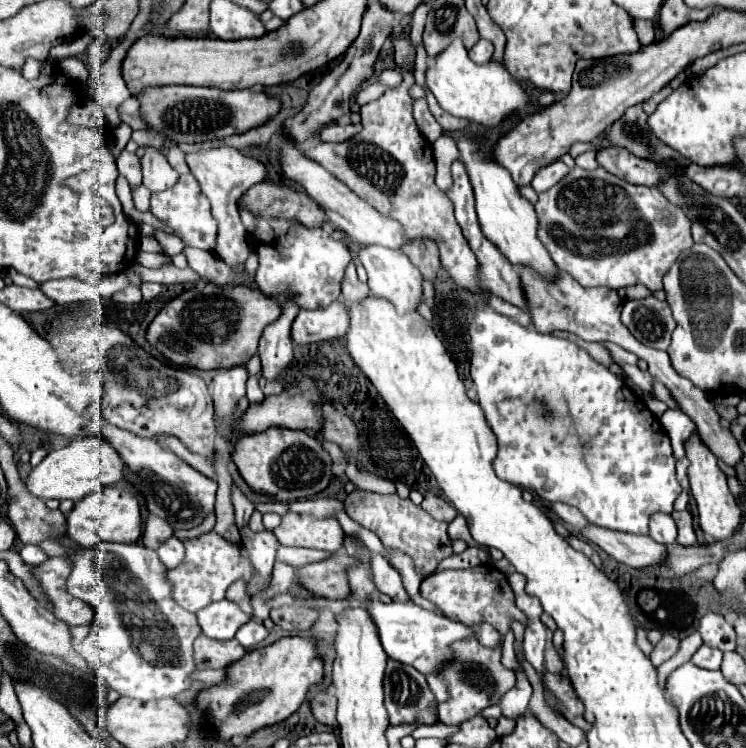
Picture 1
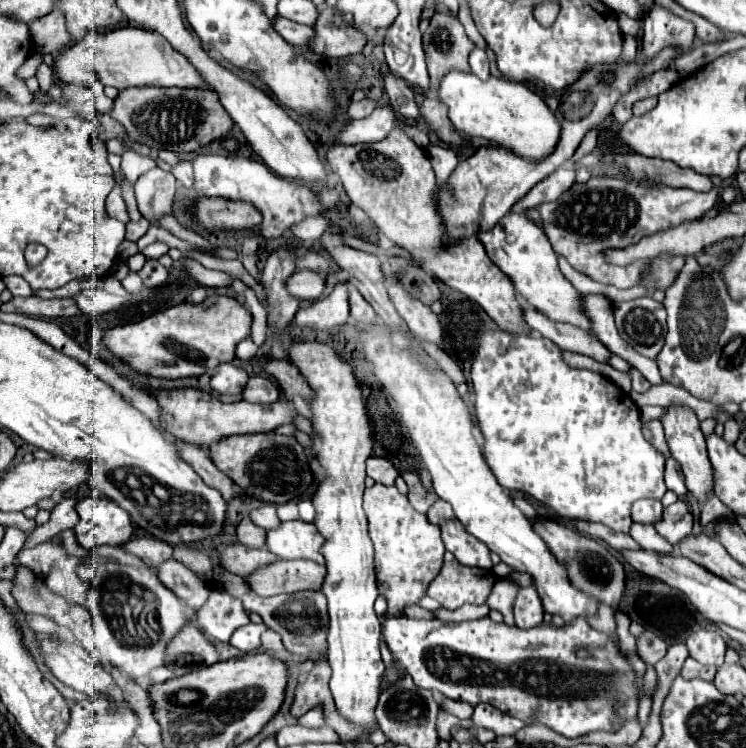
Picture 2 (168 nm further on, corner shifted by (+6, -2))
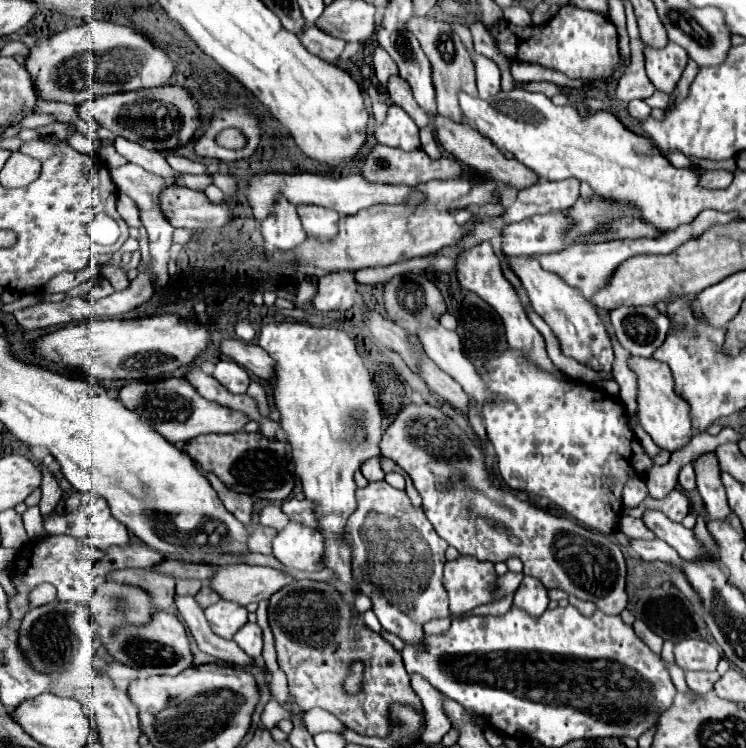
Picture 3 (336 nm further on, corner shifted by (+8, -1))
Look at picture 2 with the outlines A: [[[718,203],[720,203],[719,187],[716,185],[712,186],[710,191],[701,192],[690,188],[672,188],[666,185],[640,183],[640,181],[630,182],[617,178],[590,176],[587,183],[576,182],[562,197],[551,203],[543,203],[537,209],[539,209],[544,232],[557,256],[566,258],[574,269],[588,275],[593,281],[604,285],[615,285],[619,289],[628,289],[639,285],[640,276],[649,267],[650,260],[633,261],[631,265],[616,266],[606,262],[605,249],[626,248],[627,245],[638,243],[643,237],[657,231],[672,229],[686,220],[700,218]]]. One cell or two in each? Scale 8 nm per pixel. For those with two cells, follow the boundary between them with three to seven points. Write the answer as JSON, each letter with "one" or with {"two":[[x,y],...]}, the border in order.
{"A":"one"}

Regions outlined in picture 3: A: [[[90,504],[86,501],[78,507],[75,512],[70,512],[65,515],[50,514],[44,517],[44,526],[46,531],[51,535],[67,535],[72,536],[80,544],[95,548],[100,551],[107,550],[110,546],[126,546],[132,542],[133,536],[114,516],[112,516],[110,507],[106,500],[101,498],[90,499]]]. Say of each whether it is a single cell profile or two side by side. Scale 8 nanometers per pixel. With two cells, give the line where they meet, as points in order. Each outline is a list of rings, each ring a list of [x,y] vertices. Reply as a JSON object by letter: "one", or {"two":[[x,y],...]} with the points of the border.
{"A":"one"}

